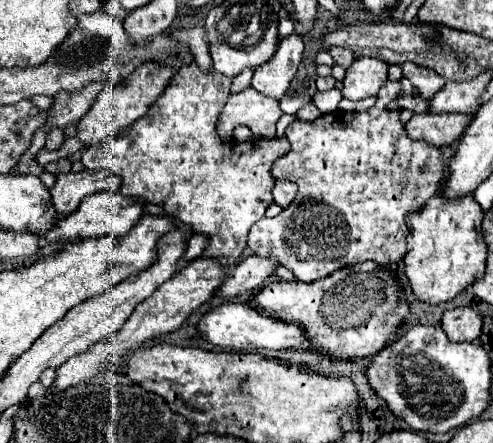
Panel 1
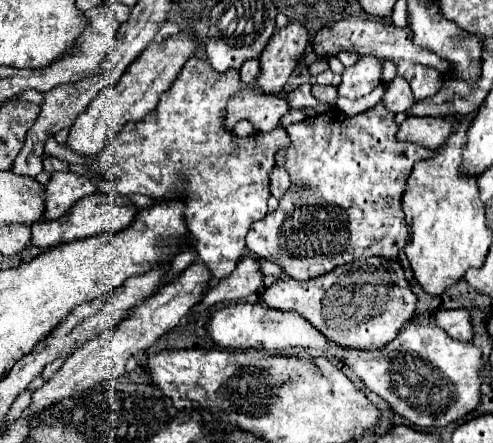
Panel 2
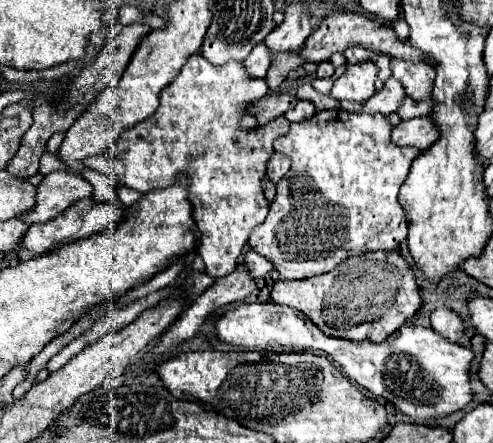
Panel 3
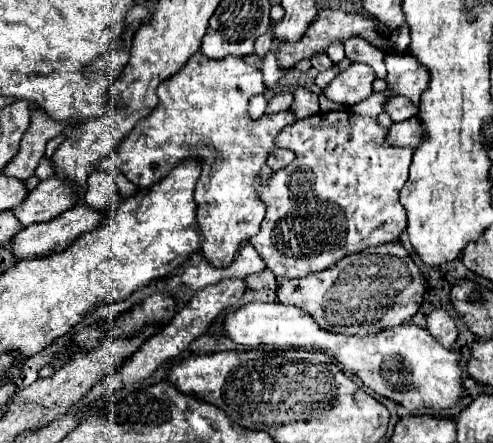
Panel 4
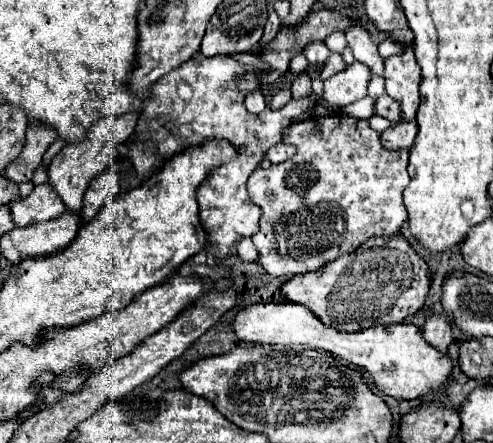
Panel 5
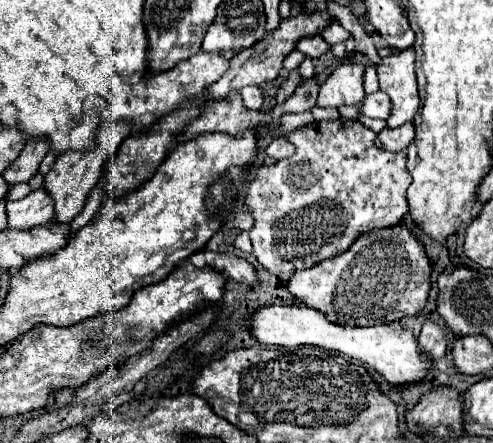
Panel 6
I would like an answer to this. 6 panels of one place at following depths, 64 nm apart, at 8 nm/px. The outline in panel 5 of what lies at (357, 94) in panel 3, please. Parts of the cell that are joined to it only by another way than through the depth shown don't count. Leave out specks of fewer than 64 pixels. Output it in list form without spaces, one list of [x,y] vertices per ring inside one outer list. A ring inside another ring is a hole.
[[[354,62],[324,82],[324,98],[328,104],[344,108],[368,94],[370,78],[372,70],[360,62]]]

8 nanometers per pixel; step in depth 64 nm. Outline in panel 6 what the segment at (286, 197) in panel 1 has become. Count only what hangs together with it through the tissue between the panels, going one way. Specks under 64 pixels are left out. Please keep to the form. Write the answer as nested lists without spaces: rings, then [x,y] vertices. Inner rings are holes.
[[[278,138],[278,140],[272,140],[270,146],[266,148],[266,154],[274,160],[280,160],[280,158],[288,158],[294,154],[294,146],[286,140],[286,138]]]

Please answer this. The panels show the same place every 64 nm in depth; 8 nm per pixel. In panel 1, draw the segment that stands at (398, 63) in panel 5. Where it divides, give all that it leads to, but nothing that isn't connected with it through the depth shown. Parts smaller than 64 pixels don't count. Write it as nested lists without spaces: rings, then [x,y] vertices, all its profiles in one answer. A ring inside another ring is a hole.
[[[404,64],[402,70],[404,70],[404,76],[420,90],[422,98],[432,98],[446,84],[444,76],[432,72],[424,66],[418,66],[418,64]]]

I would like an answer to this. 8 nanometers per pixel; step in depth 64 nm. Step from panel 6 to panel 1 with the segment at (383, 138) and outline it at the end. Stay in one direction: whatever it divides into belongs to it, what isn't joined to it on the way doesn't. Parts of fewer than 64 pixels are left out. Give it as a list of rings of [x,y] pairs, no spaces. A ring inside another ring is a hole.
[[[458,112],[442,114],[414,114],[406,124],[406,132],[412,140],[424,140],[434,146],[452,146],[468,128],[472,116],[460,116]]]

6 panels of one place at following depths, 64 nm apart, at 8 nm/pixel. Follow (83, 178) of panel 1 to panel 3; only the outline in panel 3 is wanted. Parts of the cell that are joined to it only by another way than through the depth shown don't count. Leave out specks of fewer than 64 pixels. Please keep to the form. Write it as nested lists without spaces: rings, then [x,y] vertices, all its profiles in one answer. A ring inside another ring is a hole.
[[[52,172],[38,186],[34,210],[20,216],[20,220],[24,220],[26,224],[48,222],[58,214],[62,214],[70,204],[90,196],[92,186],[82,176],[74,172]]]

